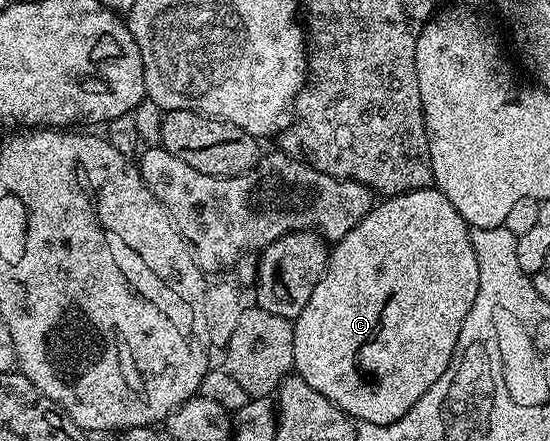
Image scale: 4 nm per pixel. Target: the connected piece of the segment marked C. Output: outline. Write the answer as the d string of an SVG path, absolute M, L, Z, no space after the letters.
M428 186L421 190L406 192L400 196L388 196L380 199L371 207L369 214L345 234L345 238L334 241L327 257L327 270L324 272L321 282L313 290L313 298L305 302L305 310L294 320L293 330L293 358L295 359L294 371L317 394L325 394L329 402L333 402L336 408L347 413L348 416L364 424L392 424L397 422L408 410L445 374L449 362L455 353L455 347L461 334L461 326L465 322L465 314L473 306L473 298L477 298L477 254L473 254L473 242L471 241L471 228L457 214L453 202L445 198L445 194L434 186Z

